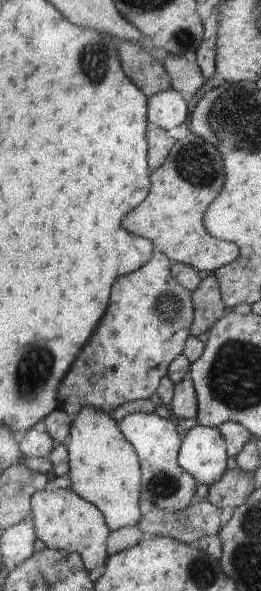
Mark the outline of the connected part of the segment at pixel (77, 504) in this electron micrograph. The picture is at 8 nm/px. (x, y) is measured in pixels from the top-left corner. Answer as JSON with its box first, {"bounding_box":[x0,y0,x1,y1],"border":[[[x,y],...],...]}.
{"bounding_box":[31,488,113,573],"border":[[[56,488],[54,491],[38,491],[31,505],[37,538],[50,548],[78,553],[91,573],[105,566],[110,557],[109,543],[113,530],[104,513],[95,504],[73,490]]]}

